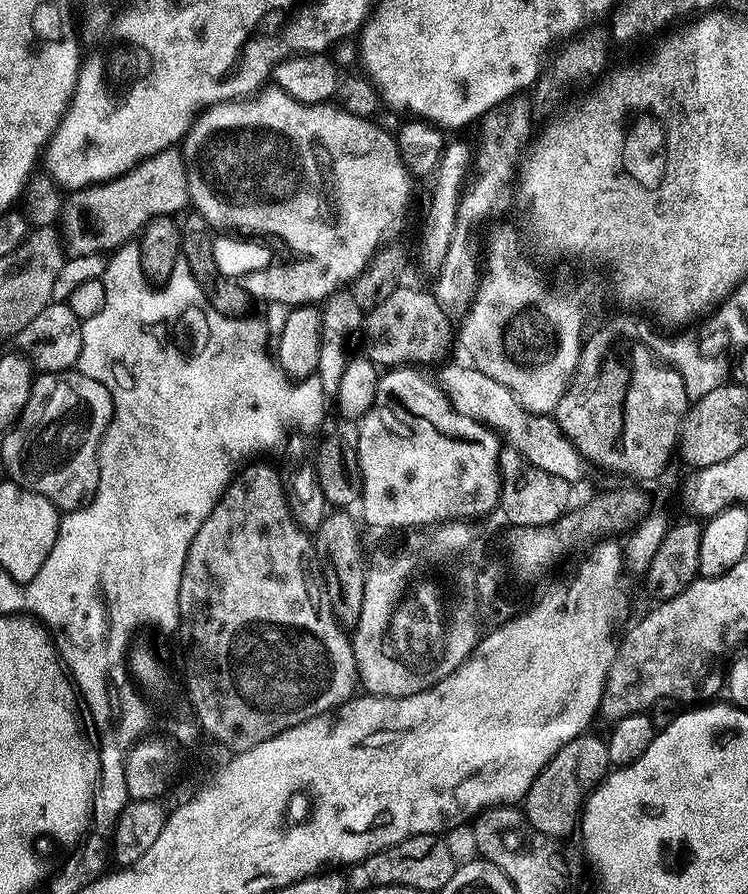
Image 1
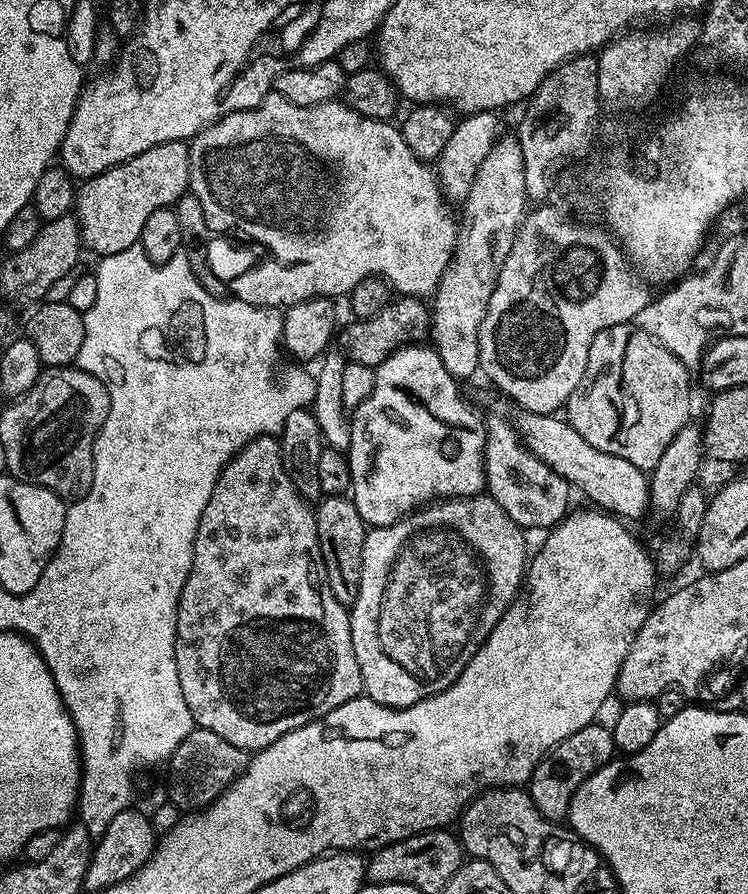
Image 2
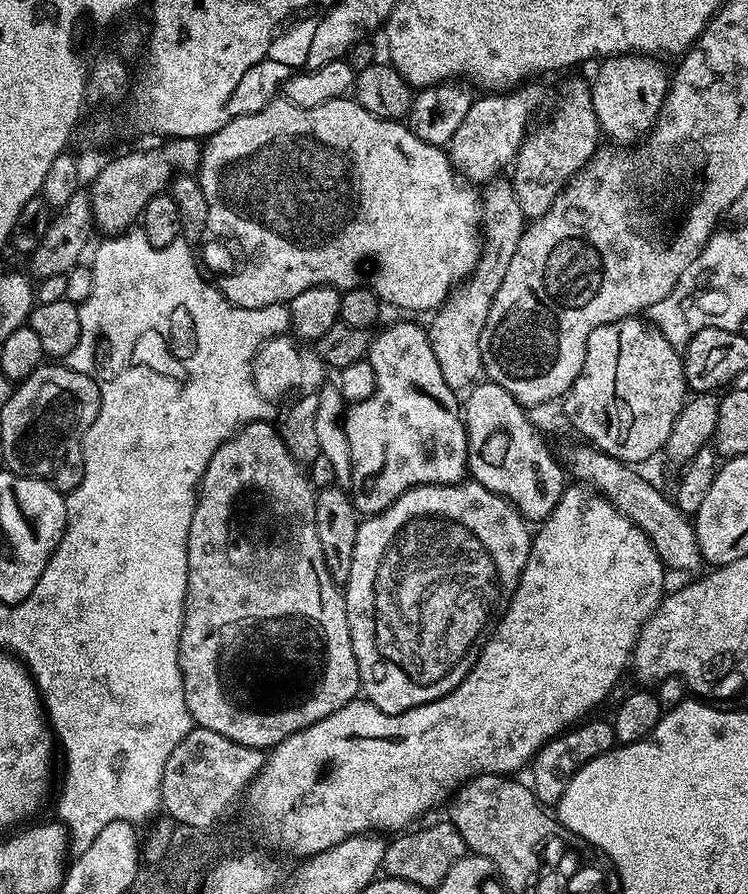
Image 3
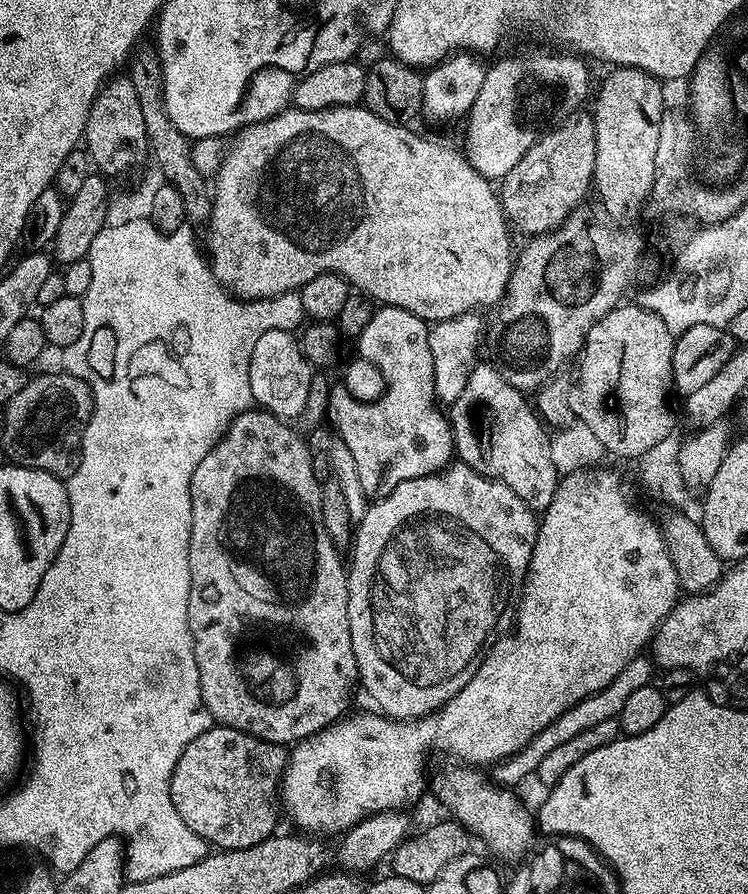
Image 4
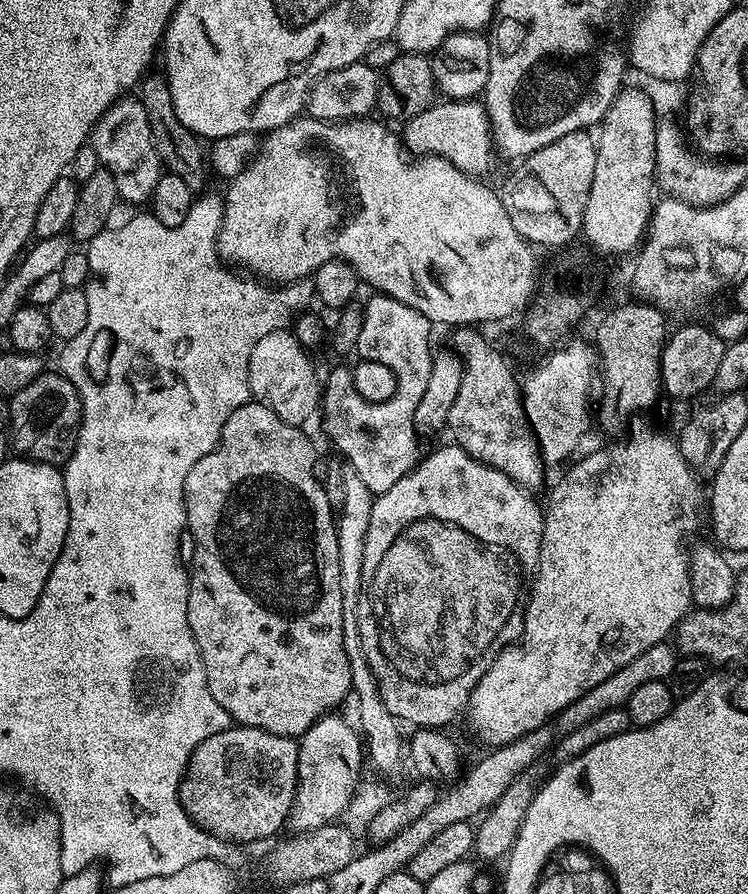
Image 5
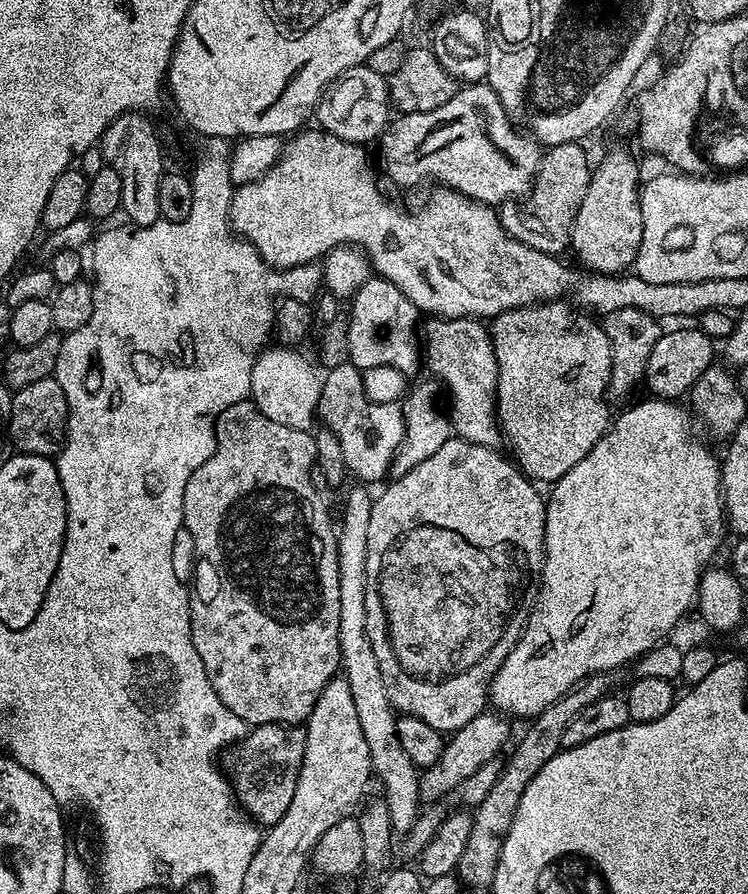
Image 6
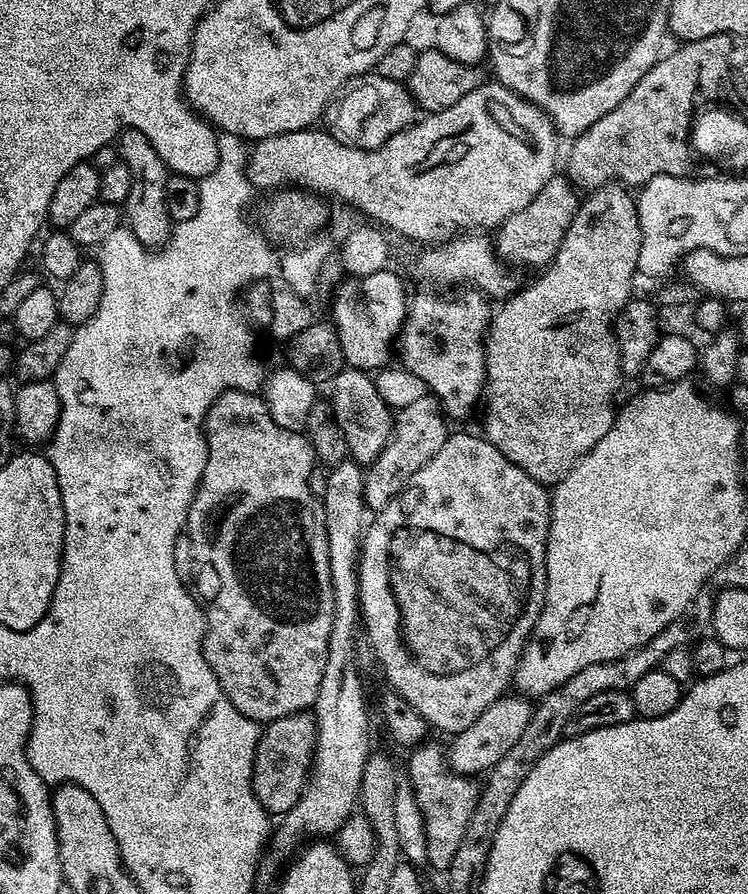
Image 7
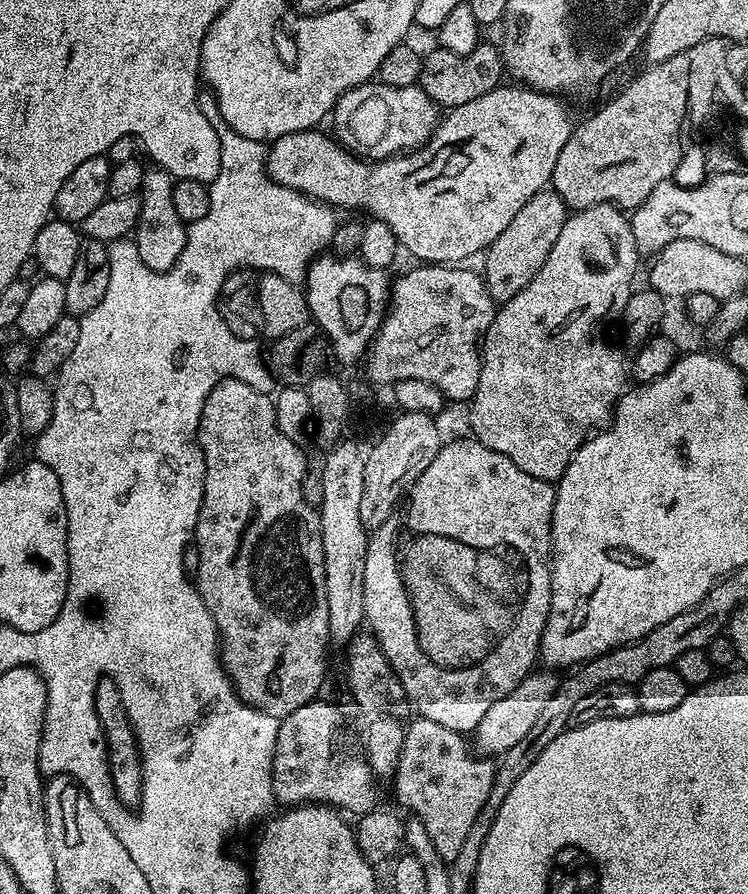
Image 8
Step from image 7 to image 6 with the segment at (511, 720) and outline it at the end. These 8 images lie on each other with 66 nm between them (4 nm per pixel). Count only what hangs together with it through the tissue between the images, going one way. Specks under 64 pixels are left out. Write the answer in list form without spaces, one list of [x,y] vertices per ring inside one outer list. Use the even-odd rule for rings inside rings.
[[[485,710],[480,715],[470,718],[466,726],[451,733],[444,741],[444,748],[440,752],[438,762],[434,762],[420,772],[420,798],[424,802],[440,802],[455,788],[458,782],[470,778],[474,770],[486,766],[486,762],[497,759],[508,740],[509,721],[503,715],[492,710]]]

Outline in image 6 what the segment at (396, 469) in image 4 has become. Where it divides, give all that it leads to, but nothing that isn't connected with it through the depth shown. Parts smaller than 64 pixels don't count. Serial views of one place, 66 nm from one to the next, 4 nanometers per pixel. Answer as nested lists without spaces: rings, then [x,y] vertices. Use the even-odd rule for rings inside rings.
[[[373,275],[352,297],[350,307],[352,313],[346,316],[349,361],[359,366],[394,366],[394,370],[402,370],[405,376],[415,377],[415,372],[422,368],[422,344],[418,339],[418,310],[414,302],[394,282]],[[362,375],[353,376],[352,384],[347,384],[344,380],[325,379],[321,386],[320,401],[317,404],[316,411],[323,427],[329,428],[342,442],[342,454],[346,457],[346,466],[353,477],[357,476],[357,481],[368,482],[364,480],[380,480],[385,475],[389,475],[392,467],[392,459],[398,450],[398,446],[404,437],[404,410],[400,404],[379,404],[370,402],[364,393],[362,386]]]

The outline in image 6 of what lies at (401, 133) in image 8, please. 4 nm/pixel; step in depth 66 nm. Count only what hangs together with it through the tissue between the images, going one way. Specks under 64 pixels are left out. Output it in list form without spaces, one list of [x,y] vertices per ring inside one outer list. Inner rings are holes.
[[[366,66],[359,68],[351,68],[342,74],[338,74],[338,78],[334,78],[328,87],[324,89],[324,97],[320,99],[320,103],[316,105],[314,120],[323,131],[334,134],[338,138],[342,138],[351,144],[368,146],[368,143],[379,141],[383,136],[385,128],[390,123],[390,101],[388,99],[388,82],[382,74],[374,74],[374,70],[370,70]]]

